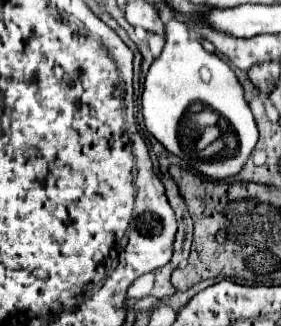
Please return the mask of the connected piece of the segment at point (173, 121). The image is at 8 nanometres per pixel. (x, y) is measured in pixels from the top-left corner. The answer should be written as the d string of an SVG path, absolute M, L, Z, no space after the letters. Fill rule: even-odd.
M174 19L166 23L166 45L160 57L156 57L148 69L148 75L144 81L144 93L142 93L144 125L172 155L184 157L182 143L180 143L180 125L182 125L182 115L186 115L194 103L204 103L206 107L220 113L230 123L232 131L238 137L238 151L234 157L228 157L222 161L218 159L198 161L192 165L192 169L200 175L212 173L212 175L204 175L206 179L212 179L212 181L224 181L228 177L236 177L244 169L258 141L258 129L256 129L252 111L244 99L244 87L240 85L236 73L226 61L222 61L216 53L206 51L200 45L200 41L190 33L190 29L182 21Z

